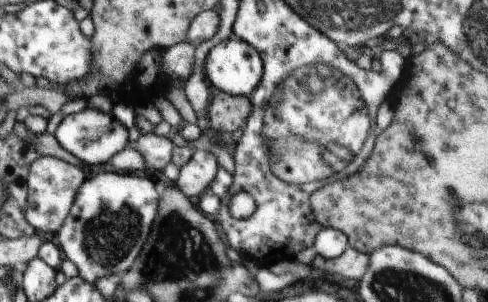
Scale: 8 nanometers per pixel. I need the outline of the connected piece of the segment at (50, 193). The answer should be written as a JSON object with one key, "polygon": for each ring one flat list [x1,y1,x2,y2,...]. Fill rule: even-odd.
{"polygon":[[39,157,29,169,25,220,36,232,58,233,74,205,77,191,85,180,86,176,80,167,55,157]]}

